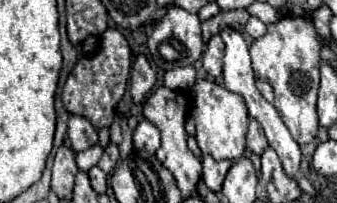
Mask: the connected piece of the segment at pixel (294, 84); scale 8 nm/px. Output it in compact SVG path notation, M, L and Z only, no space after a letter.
M285 16L269 26L267 34L253 42L249 48L253 70L259 78L267 80L275 90L275 108L289 128L291 136L303 146L315 140L319 132L317 118L317 88L319 88L319 42L311 18Z

